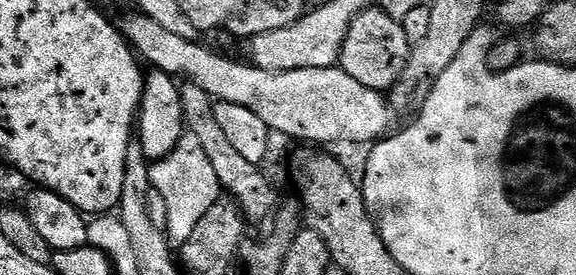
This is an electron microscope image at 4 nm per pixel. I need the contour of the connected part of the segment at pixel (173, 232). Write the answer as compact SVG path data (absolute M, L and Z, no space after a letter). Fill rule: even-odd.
M188 132L181 135L179 144L175 144L175 148L166 158L161 158L150 165L149 179L165 201L167 220L165 233L169 235L169 245L173 248L180 248L191 237L191 232L195 232L199 220L203 220L207 208L211 208L211 204L215 204L223 196L223 189L218 177L215 176L214 166L203 152L197 137Z

